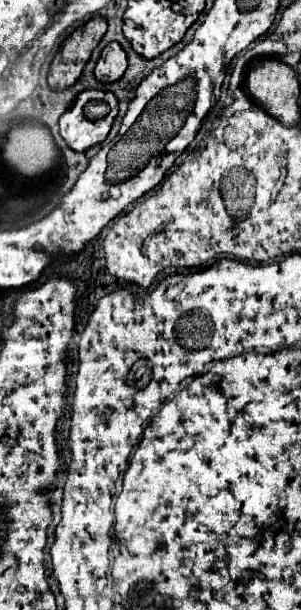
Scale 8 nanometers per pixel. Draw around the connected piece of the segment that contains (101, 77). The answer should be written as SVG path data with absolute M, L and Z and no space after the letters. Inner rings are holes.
M110 42L100 54L94 76L98 82L112 84L112 82L120 80L124 72L126 72L126 52L122 50L122 46L118 42Z

